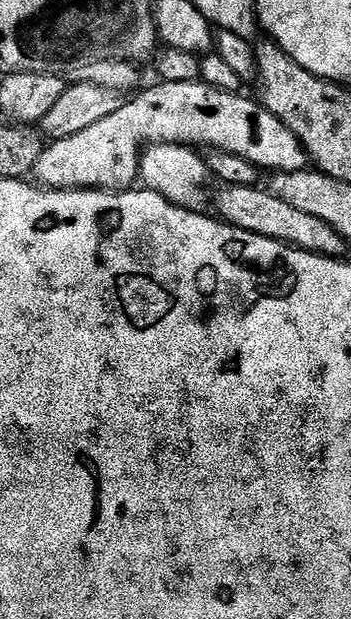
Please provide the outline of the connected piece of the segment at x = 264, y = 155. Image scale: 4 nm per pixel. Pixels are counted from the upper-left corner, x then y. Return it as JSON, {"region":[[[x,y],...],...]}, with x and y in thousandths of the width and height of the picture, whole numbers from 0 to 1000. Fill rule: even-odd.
{"region":[[[444,132],[444,141],[422,147],[399,145],[365,163],[342,165],[333,183],[311,183],[288,195],[254,202],[254,208],[231,208],[231,215],[208,215],[208,221],[160,225],[125,236],[105,254],[94,289],[108,300],[151,309],[313,309],[336,312],[387,300],[396,289],[396,260],[402,241],[439,237],[447,231],[496,231],[507,237],[575,241],[692,254],[721,268],[761,279],[846,279],[877,268],[875,242],[835,221],[835,215],[778,183],[766,183],[746,165],[724,158],[701,160],[692,150],[641,150],[607,144],[593,134]]]}

